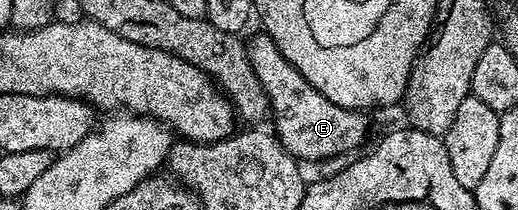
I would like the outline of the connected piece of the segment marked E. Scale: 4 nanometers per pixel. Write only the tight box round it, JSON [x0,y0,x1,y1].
[245,31,369,163]

